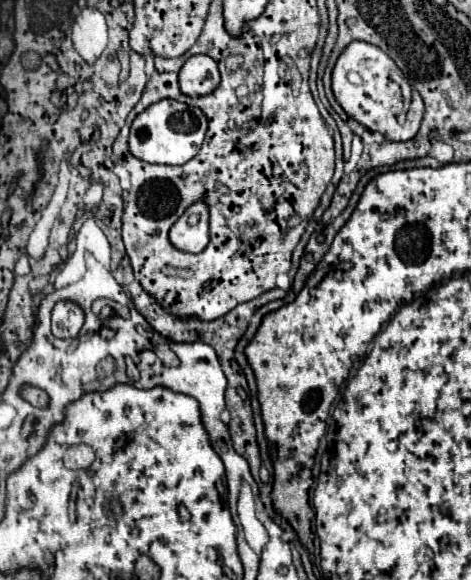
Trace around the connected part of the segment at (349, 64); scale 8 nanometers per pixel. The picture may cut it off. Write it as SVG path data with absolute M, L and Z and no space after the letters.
M353 41L345 47L345 51L341 53L341 57L333 67L331 89L343 111L349 117L353 117L357 123L361 123L369 131L385 135L389 141L409 141L419 131L419 123L423 119L423 101L419 93L413 91L413 99L409 111L405 113L405 121L399 123L399 115L403 111L403 97L399 85L389 77L391 69L395 69L393 59L377 45L369 45L365 41Z

